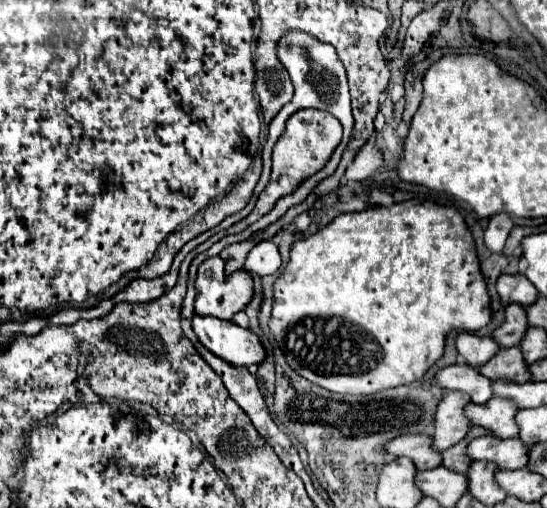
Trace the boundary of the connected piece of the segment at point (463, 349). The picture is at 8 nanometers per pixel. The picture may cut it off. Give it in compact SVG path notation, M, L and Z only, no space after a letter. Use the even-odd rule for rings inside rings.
M459 333L455 345L457 345L461 359L465 363L469 363L471 367L481 367L493 355L497 355L501 349L491 337L479 337L479 335L471 335L471 333Z

